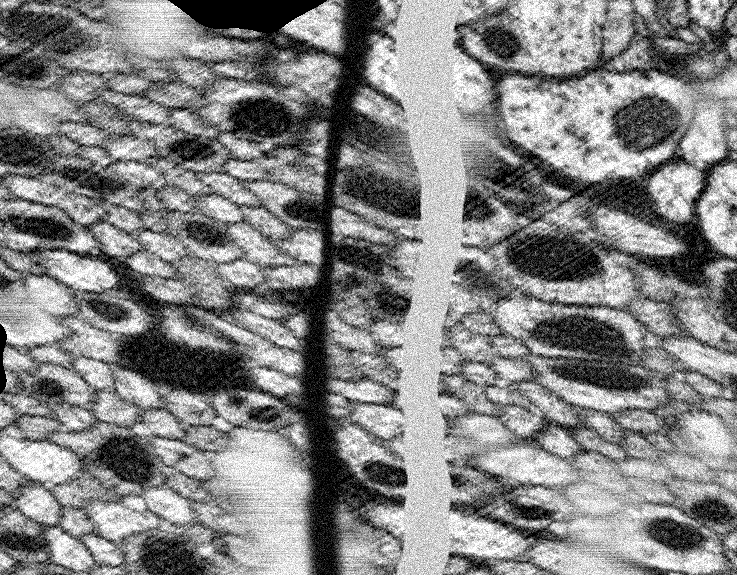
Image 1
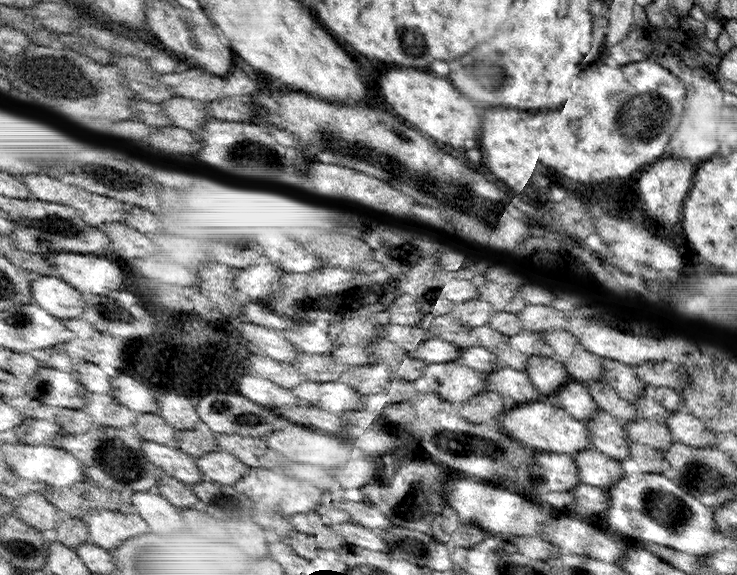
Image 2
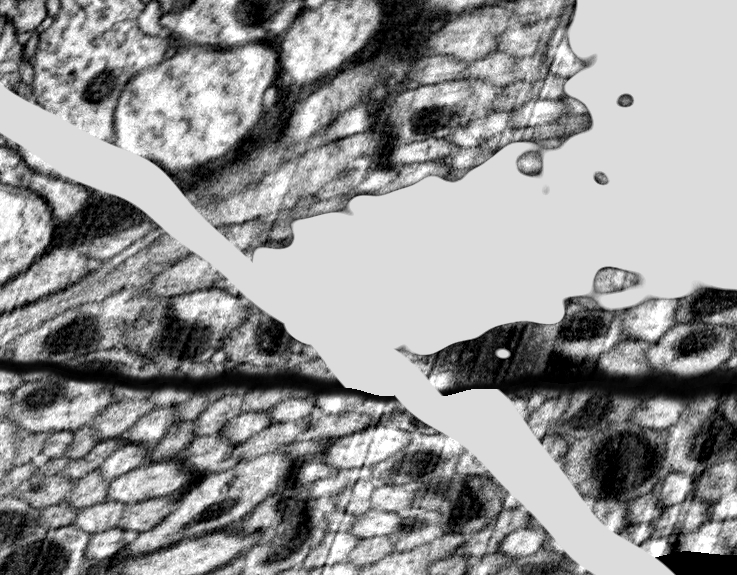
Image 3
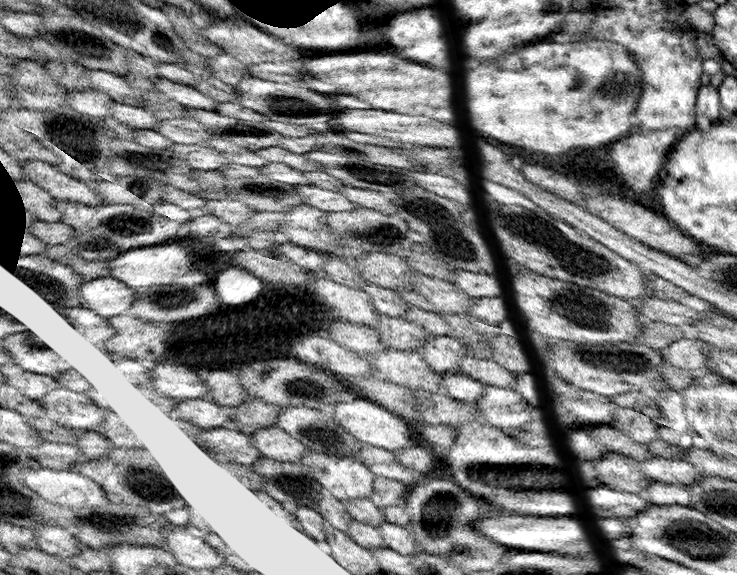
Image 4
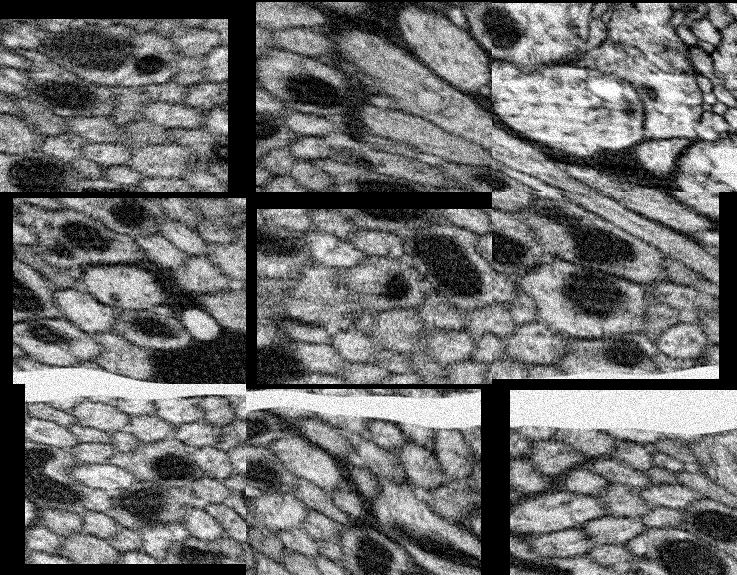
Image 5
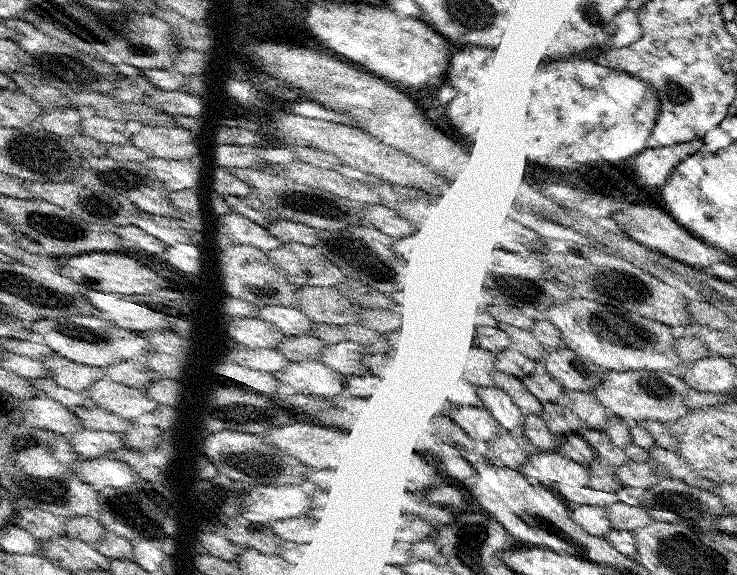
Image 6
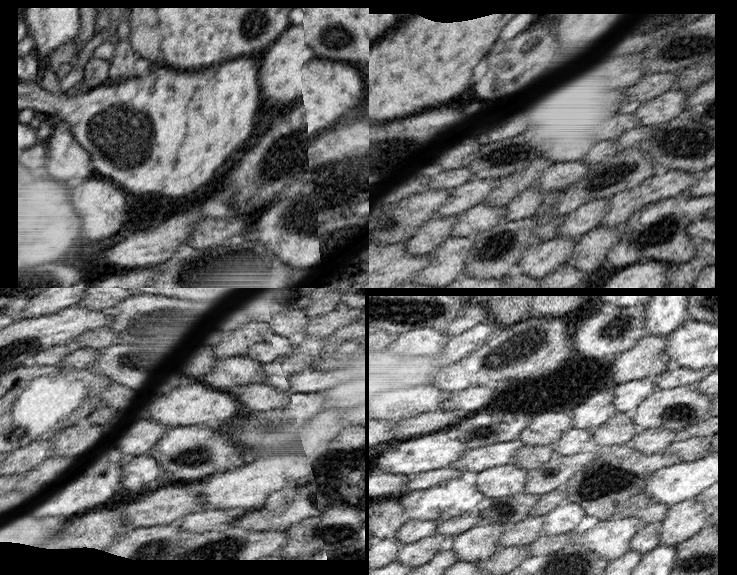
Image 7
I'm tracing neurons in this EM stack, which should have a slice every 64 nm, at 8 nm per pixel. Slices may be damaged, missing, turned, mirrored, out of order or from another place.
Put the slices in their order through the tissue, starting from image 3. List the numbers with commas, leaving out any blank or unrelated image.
3, 6, 5, 4, 2, 1, 7

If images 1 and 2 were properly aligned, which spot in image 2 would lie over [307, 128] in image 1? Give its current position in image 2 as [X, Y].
[292, 169]

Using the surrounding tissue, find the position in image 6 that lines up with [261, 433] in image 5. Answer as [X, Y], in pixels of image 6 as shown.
[247, 421]

